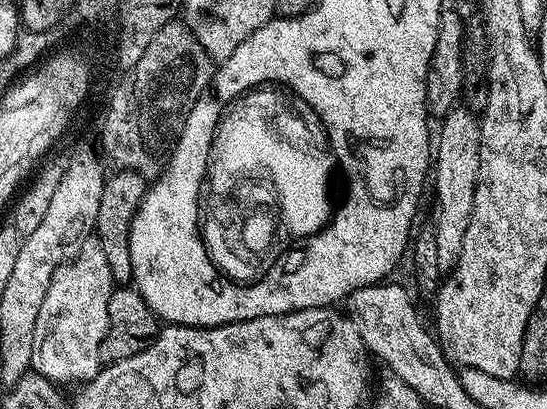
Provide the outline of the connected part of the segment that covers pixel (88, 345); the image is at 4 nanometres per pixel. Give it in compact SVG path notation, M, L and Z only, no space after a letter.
M98 238L88 239L80 245L79 252L73 258L53 273L49 293L45 293L45 301L41 301L41 309L37 312L30 370L56 385L82 385L87 380L94 379L101 370L101 341L105 341L105 329L109 329L109 297L116 286L113 273L109 273L109 261L105 261L105 249L101 249Z

